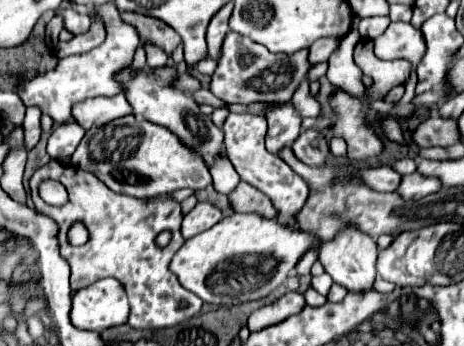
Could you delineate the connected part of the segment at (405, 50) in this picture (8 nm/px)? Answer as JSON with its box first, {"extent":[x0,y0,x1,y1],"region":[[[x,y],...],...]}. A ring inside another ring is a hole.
{"extent":[373,23,425,65],"region":[[[391,23],[373,45],[379,59],[409,59],[417,65],[425,55],[425,39],[411,23]]]}

